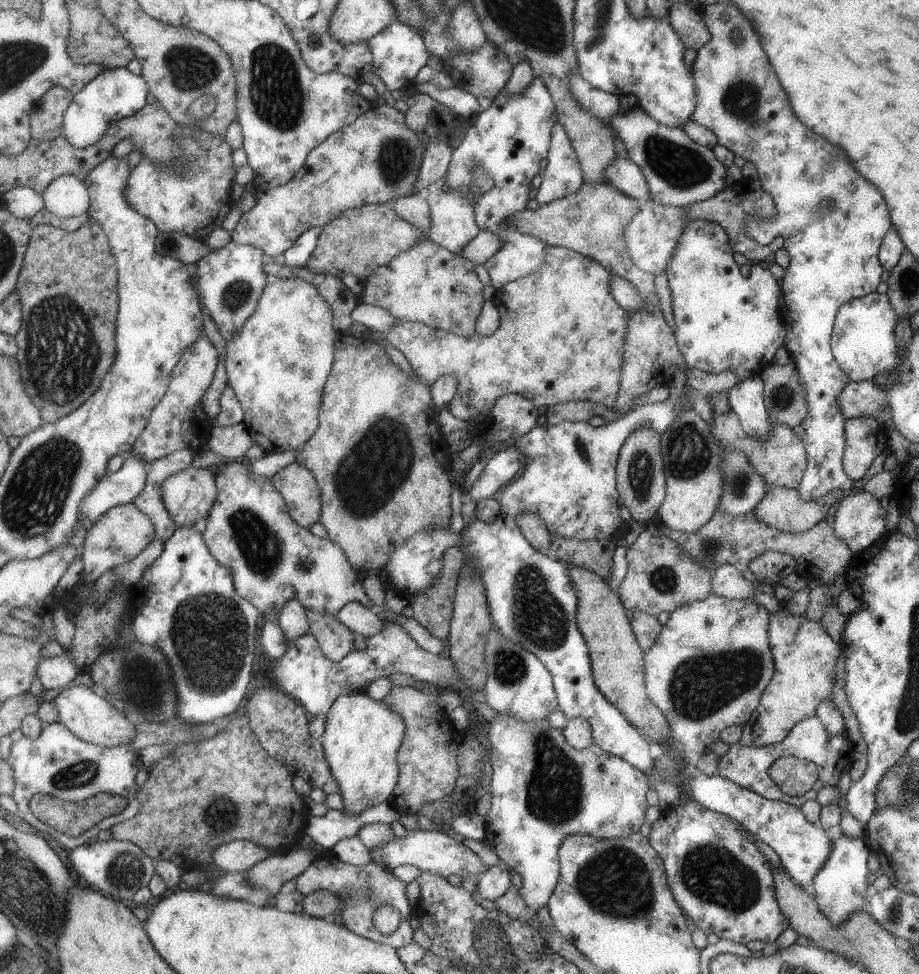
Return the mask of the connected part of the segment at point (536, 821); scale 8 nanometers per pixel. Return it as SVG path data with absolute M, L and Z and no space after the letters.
M497 713L497 718L492 722L491 729L488 732L488 741L490 742L490 750L488 755L490 757L491 766L491 780L490 784L490 808L484 816L486 824L486 833L482 838L485 845L489 846L494 851L499 861L503 861L510 870L513 870L521 877L521 884L519 888L515 888L516 893L523 899L528 909L531 909L535 914L541 906L547 904L552 891L554 890L555 883L558 880L558 848L559 843L571 834L589 835L595 839L620 839L631 834L637 833L639 826L646 821L643 816L646 815L647 804L645 804L645 792L649 788L647 776L645 776L634 765L630 765L624 761L622 757L616 757L608 752L605 752L599 745L591 743L583 750L574 749L570 744L567 744L566 737L563 733L551 727L547 718L537 721L524 723L523 721L515 720Z

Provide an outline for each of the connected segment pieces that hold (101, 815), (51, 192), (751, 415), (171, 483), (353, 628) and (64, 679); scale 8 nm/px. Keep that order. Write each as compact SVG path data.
M39 793L35 795L30 802L30 807L35 817L43 822L47 822L49 826L57 828L57 830L70 837L78 837L83 834L83 832L88 832L89 829L96 827L107 817L121 814L121 812L125 810L125 805L126 801L124 796L109 793L93 795L81 803L72 803L51 795Z
M61 175L42 193L46 208L58 217L76 217L90 209L90 192L85 181L75 175Z
M760 374L744 375L737 384L728 388L726 394L730 410L737 415L744 432L759 440L770 435L771 427L777 426L768 419Z
M190 466L164 483L163 498L178 527L203 525L218 496L216 468Z
M353 601L341 607L334 615L351 632L368 637L375 634L384 623L384 619L378 618L374 608L367 608Z
M63 652L58 657L46 658L40 661L38 666L38 678L46 691L51 688L61 689L73 682L80 674L78 666L71 657Z

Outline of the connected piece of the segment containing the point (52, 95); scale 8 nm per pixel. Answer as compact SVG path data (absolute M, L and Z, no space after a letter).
M55 85L38 100L32 112L32 138L52 141L64 134L64 116L75 93L67 87Z

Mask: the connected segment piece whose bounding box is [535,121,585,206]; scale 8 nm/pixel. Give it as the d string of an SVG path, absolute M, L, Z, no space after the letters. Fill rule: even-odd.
M556 121L550 140L547 164L538 179L535 201L544 205L575 192L585 182L580 161L570 145L568 136Z

